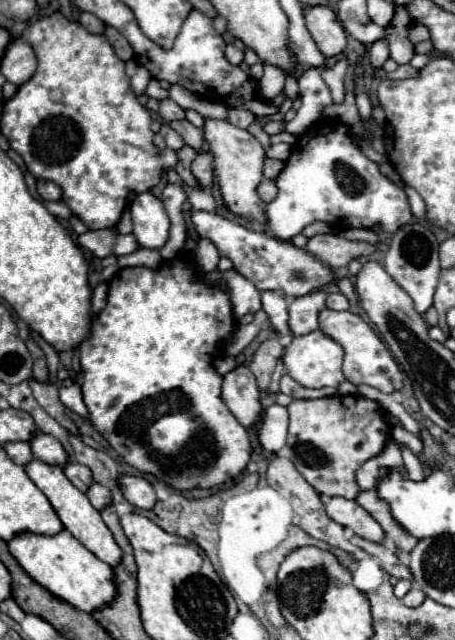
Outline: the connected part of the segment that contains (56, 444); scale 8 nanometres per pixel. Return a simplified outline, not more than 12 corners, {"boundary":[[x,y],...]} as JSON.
{"boundary":[[36,433],[30,441],[34,457],[48,465],[70,461],[62,443],[52,435]]}

